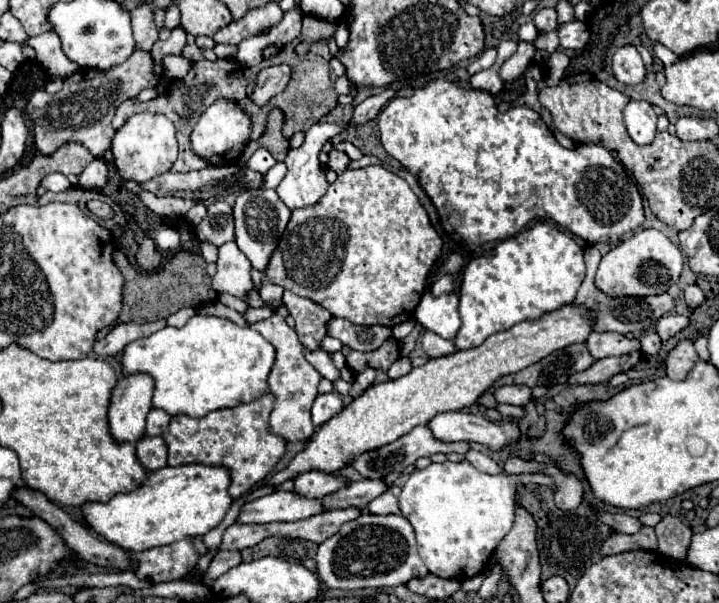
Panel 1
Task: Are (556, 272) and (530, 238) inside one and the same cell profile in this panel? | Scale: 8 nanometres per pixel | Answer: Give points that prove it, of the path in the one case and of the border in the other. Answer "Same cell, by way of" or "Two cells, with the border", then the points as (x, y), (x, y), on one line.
Same cell, by way of (556, 271), (545, 267)

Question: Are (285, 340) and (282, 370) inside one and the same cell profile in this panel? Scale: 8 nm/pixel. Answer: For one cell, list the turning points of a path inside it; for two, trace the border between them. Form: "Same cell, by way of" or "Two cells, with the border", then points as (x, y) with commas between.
Same cell, by way of (281, 355)

